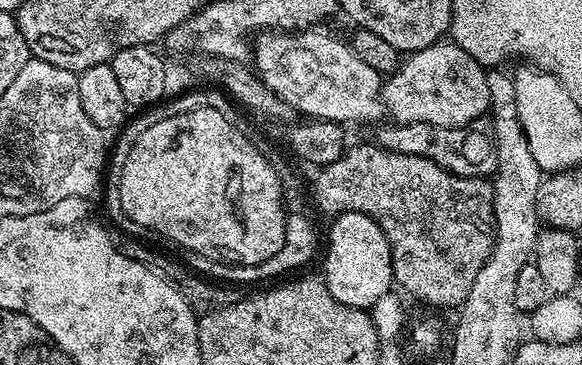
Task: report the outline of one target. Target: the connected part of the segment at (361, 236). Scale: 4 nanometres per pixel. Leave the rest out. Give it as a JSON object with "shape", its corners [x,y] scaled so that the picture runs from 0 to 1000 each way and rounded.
{"shape":[[[617,581],[576,589],[564,641],[564,699],[557,707],[553,759],[567,811],[596,838],[632,849],[677,784],[670,668],[644,597]]]}

